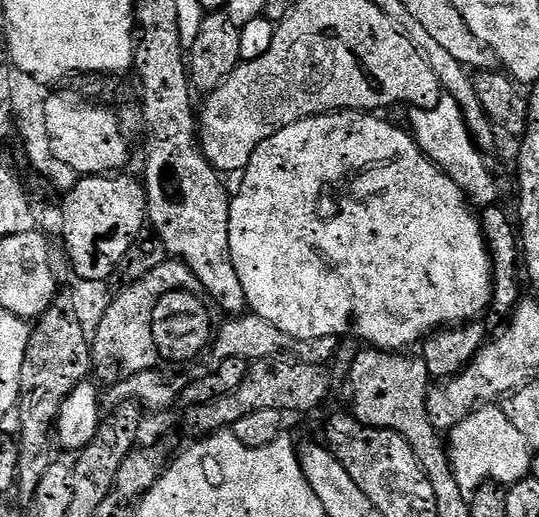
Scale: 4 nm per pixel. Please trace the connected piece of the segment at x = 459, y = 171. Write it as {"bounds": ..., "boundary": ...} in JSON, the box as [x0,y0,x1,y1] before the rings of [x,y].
{"bounds":[409,94,498,208],"boundary":[[[443,94],[441,101],[435,107],[429,107],[423,111],[414,109],[409,112],[409,130],[418,142],[422,153],[436,164],[442,172],[462,190],[462,194],[471,200],[478,199],[482,195],[483,208],[493,207],[498,200],[498,183],[490,172],[490,167],[485,163],[483,152],[474,144],[474,138],[468,133],[468,127],[462,116],[462,110],[452,97]]]}

